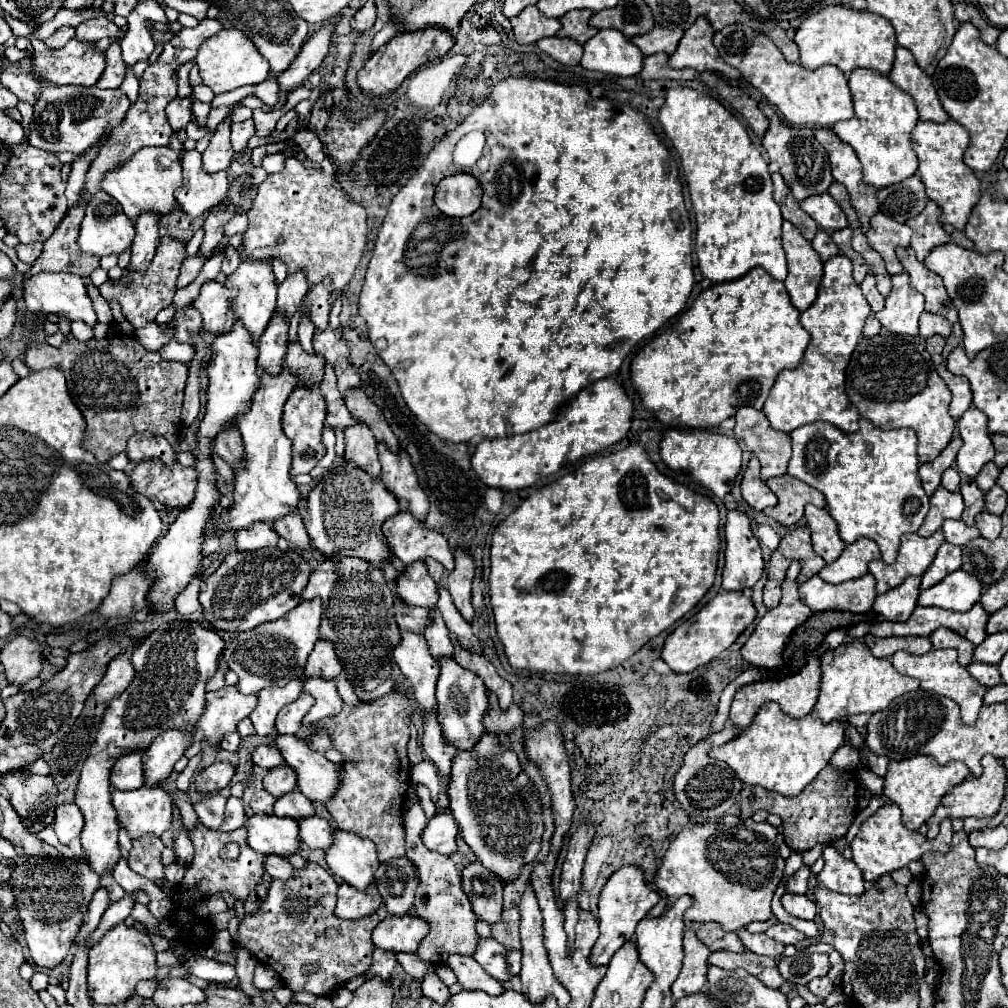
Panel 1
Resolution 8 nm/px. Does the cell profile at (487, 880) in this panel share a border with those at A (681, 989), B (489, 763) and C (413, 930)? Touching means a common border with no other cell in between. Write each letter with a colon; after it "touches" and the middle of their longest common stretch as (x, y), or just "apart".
A: apart
B: touches (490, 870)
C: apart

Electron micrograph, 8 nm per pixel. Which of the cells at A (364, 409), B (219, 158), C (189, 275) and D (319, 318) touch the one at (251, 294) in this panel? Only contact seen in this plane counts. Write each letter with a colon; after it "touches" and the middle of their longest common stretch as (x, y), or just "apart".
A: apart
B: apart
C: apart
D: apart

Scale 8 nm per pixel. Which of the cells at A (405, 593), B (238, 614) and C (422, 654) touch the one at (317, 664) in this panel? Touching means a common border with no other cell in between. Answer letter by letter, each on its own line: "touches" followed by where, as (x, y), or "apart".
A: apart
B: apart
C: apart

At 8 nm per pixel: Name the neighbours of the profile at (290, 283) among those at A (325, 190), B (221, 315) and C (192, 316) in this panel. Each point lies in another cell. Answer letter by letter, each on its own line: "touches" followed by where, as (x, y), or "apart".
A: touches (304, 273)
B: apart
C: apart

